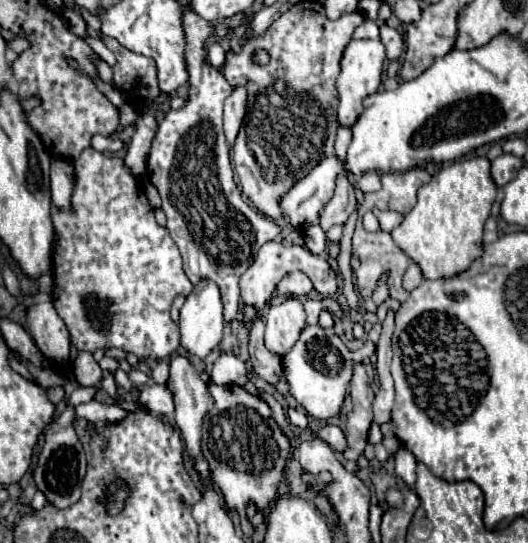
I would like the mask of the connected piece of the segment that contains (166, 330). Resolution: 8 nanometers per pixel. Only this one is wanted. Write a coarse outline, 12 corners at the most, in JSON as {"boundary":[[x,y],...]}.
{"boundary":[[122,157],[74,161],[52,209],[74,347],[180,349],[194,285]]}

